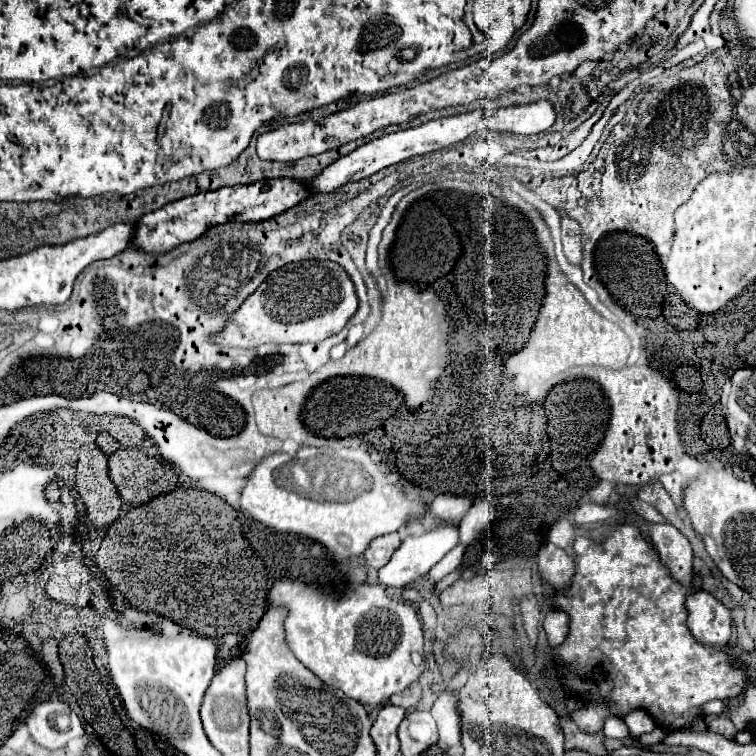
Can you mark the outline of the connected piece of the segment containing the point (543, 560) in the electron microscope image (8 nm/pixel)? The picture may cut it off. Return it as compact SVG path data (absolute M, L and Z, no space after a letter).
M546 541L538 552L538 571L555 589L568 587L574 576L574 558Z

